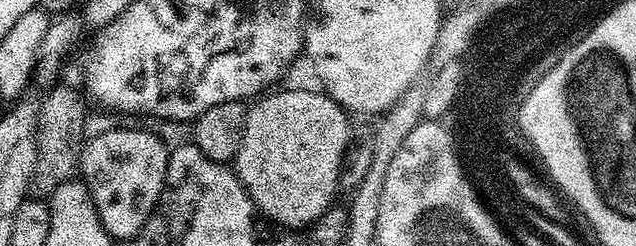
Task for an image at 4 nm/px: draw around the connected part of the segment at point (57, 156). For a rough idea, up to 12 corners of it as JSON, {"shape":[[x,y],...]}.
{"shape":[[50,89],[37,111],[41,196],[78,173],[86,99]]}

